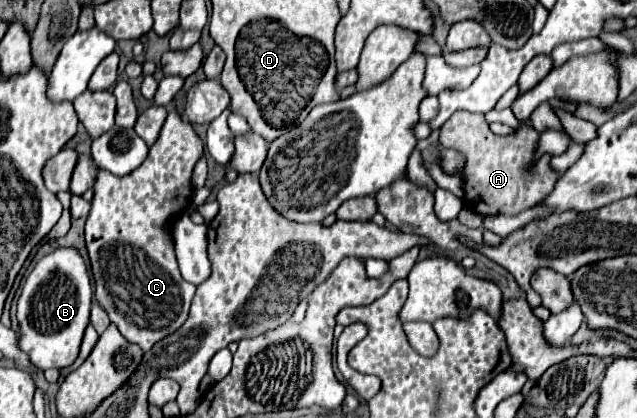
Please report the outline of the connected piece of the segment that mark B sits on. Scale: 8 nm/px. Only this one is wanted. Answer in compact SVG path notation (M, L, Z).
M57 247L47 253L27 277L17 301L19 347L39 369L61 369L71 365L79 355L83 331L89 325L91 279L81 253L75 247Z

